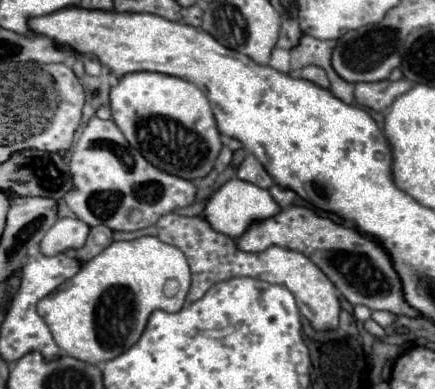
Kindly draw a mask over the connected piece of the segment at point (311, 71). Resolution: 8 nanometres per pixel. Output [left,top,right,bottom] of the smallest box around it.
[291,66,329,88]

